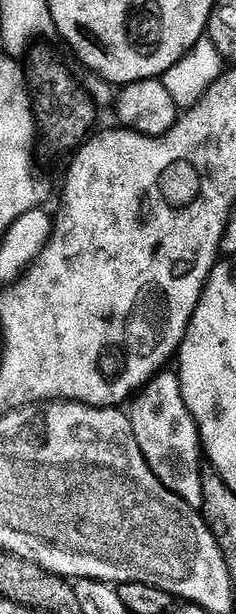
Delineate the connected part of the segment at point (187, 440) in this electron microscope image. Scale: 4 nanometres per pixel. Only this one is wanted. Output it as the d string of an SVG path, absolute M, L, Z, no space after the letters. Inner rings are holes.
M160 372L148 380L146 386L134 395L130 403L129 417L133 436L137 436L137 444L157 480L169 488L185 504L202 507L201 447L199 445L199 429L185 404L185 396L181 392L178 373ZM135 402L135 403L134 403Z

